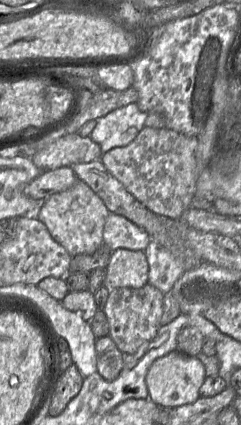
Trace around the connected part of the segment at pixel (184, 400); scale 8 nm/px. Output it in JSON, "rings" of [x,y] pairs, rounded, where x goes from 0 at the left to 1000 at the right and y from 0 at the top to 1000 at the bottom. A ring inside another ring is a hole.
{"rings":[[[739,824],[647,845],[622,861],[602,899],[614,936],[664,960],[722,960],[809,946],[826,934],[826,915],[855,889],[838,849]]]}

